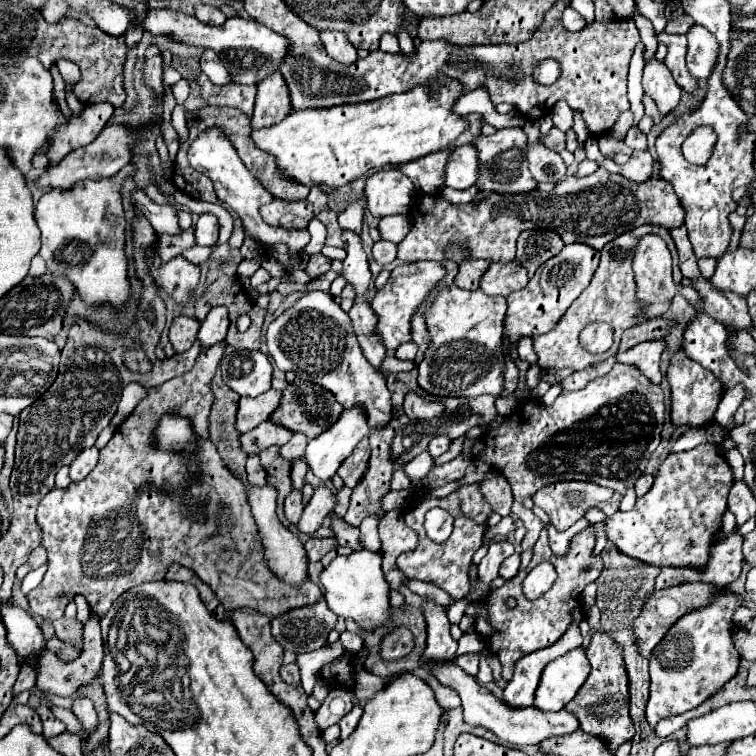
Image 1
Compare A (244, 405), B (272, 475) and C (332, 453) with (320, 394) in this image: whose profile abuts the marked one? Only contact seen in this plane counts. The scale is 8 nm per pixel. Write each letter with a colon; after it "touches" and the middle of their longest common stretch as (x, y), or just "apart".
A: touches (278, 406)
B: apart
C: touches (328, 428)

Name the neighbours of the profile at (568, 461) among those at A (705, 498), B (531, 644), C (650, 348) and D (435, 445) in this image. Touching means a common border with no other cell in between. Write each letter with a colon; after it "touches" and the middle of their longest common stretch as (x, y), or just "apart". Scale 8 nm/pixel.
A: touches (630, 508)
B: touches (538, 538)
C: touches (639, 372)
D: apart

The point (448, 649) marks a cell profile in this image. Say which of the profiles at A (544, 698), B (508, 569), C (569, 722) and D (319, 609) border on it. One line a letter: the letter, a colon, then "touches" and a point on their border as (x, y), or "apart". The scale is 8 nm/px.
A: apart
B: apart
C: touches (436, 661)
D: apart

